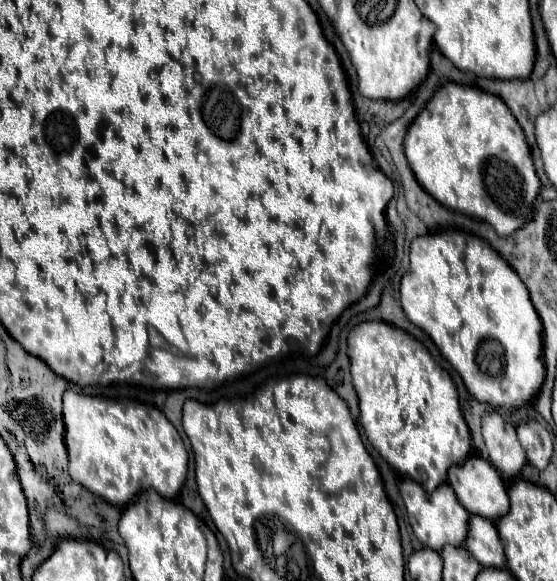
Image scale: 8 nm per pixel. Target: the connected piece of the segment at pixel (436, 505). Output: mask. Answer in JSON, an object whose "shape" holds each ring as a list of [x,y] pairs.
{"shape":[[[404,477],[400,481],[400,493],[402,493],[402,499],[408,509],[408,521],[412,525],[412,531],[424,547],[430,547],[434,551],[442,551],[444,545],[454,545],[454,547],[464,545],[464,539],[468,537],[470,515],[468,515],[468,511],[464,511],[460,501],[456,499],[452,487],[448,487],[448,483],[440,485],[436,491],[428,493],[416,481]]]}

